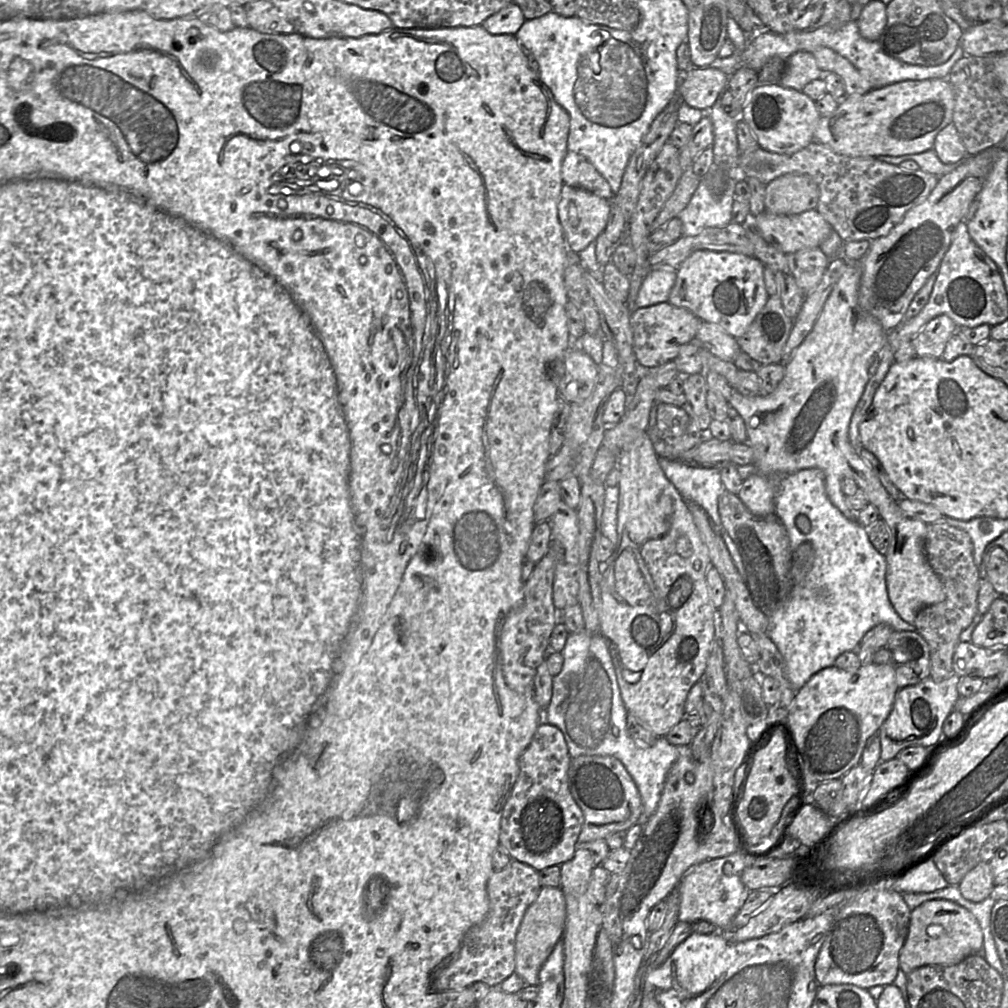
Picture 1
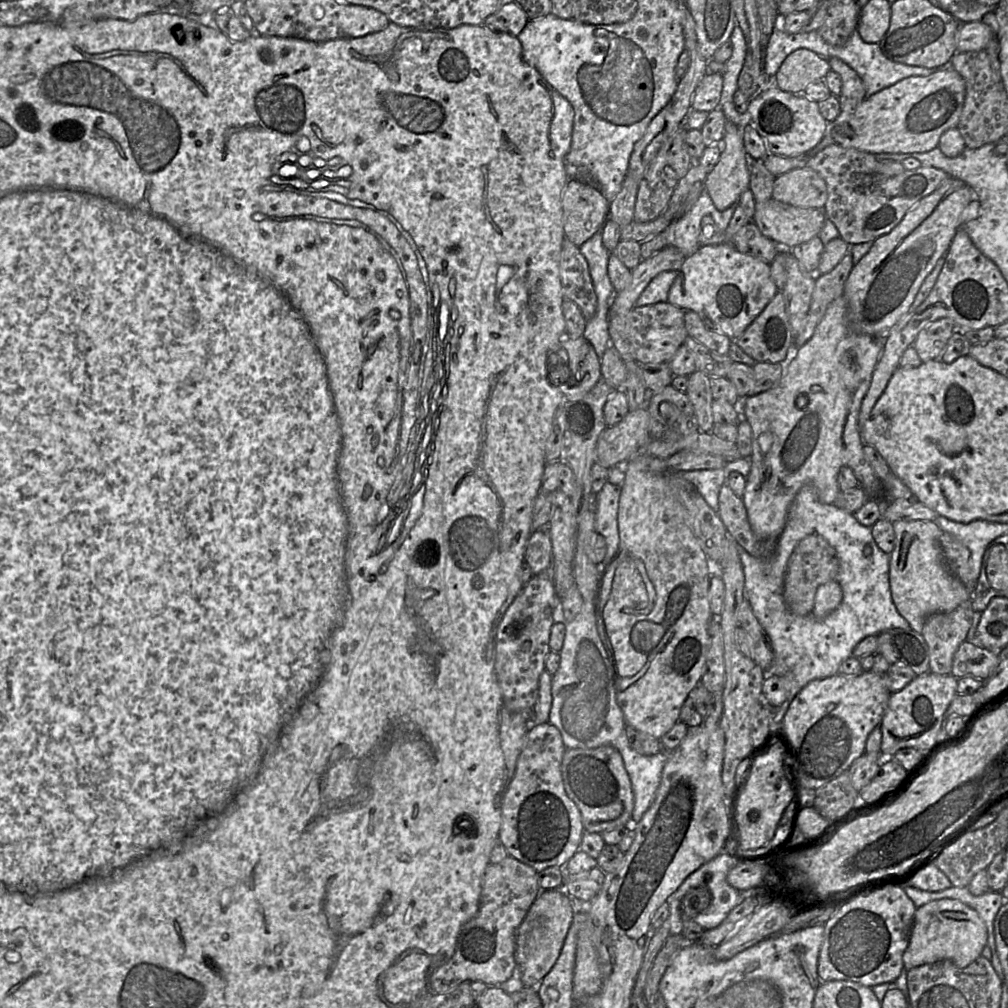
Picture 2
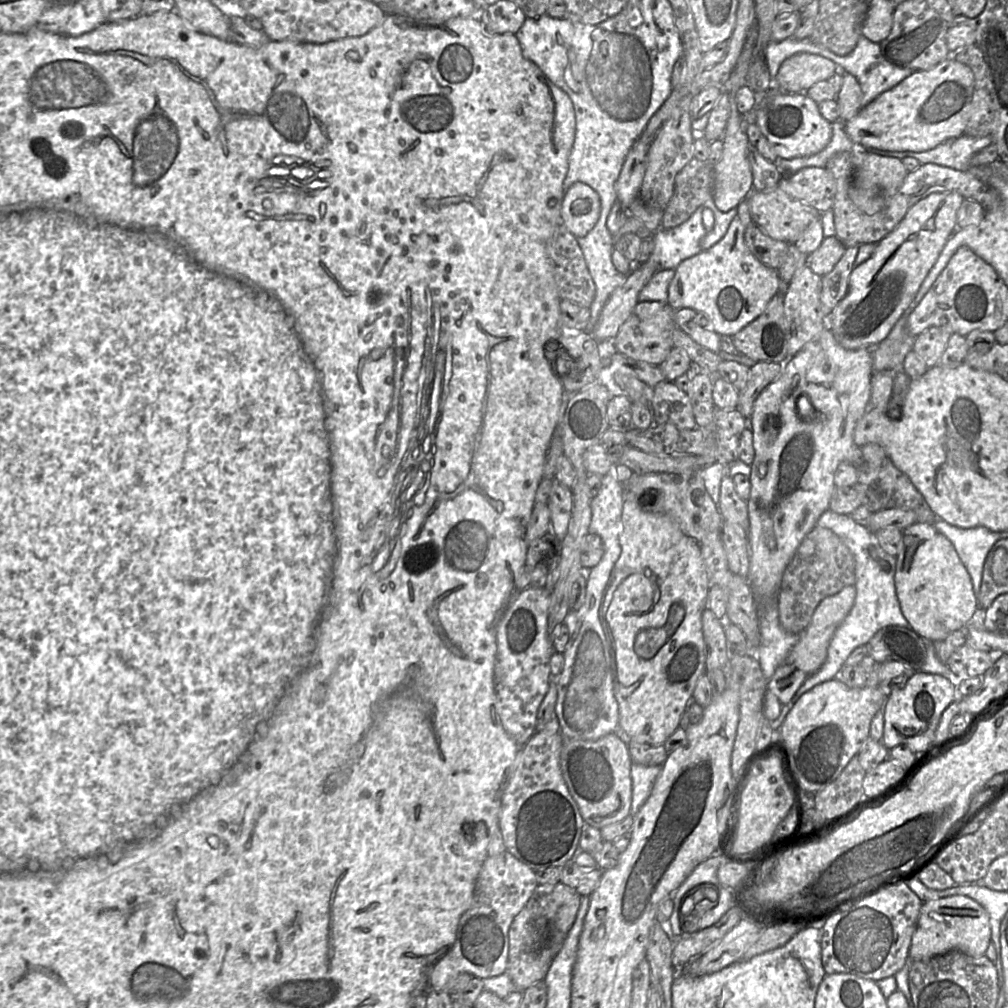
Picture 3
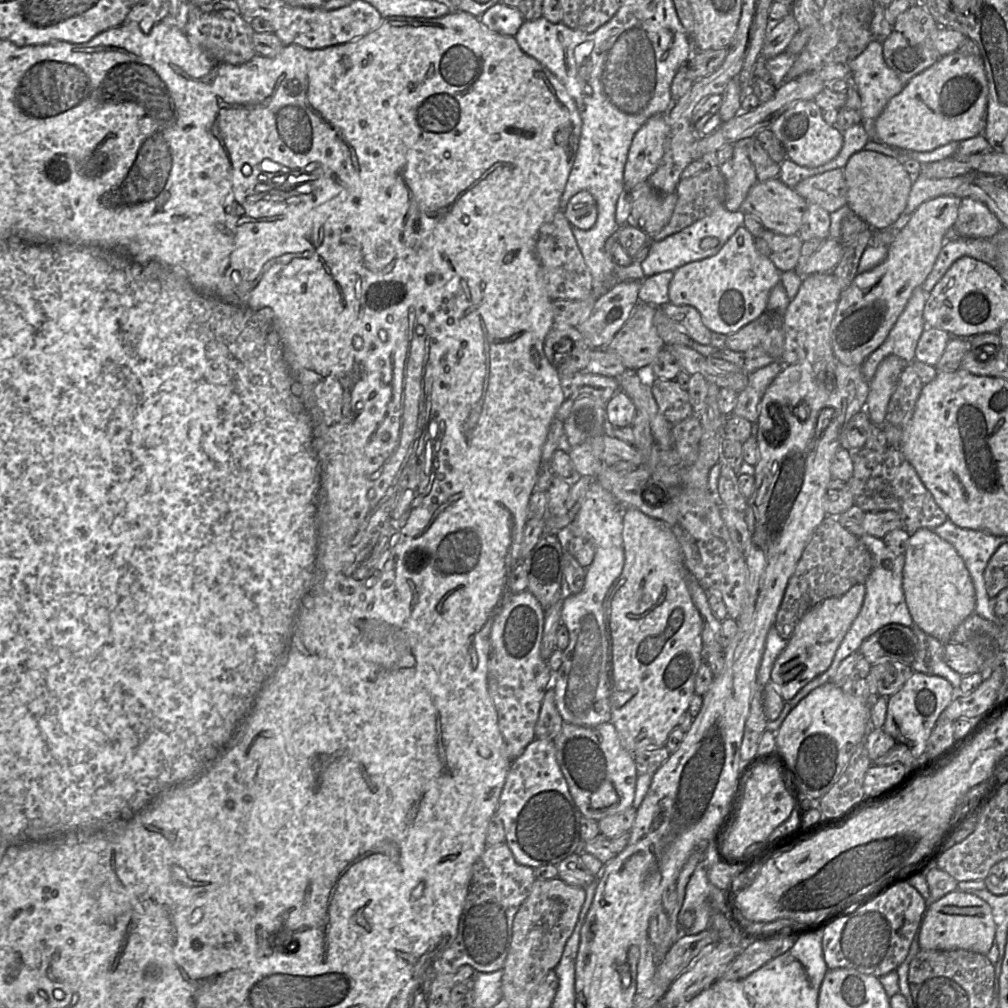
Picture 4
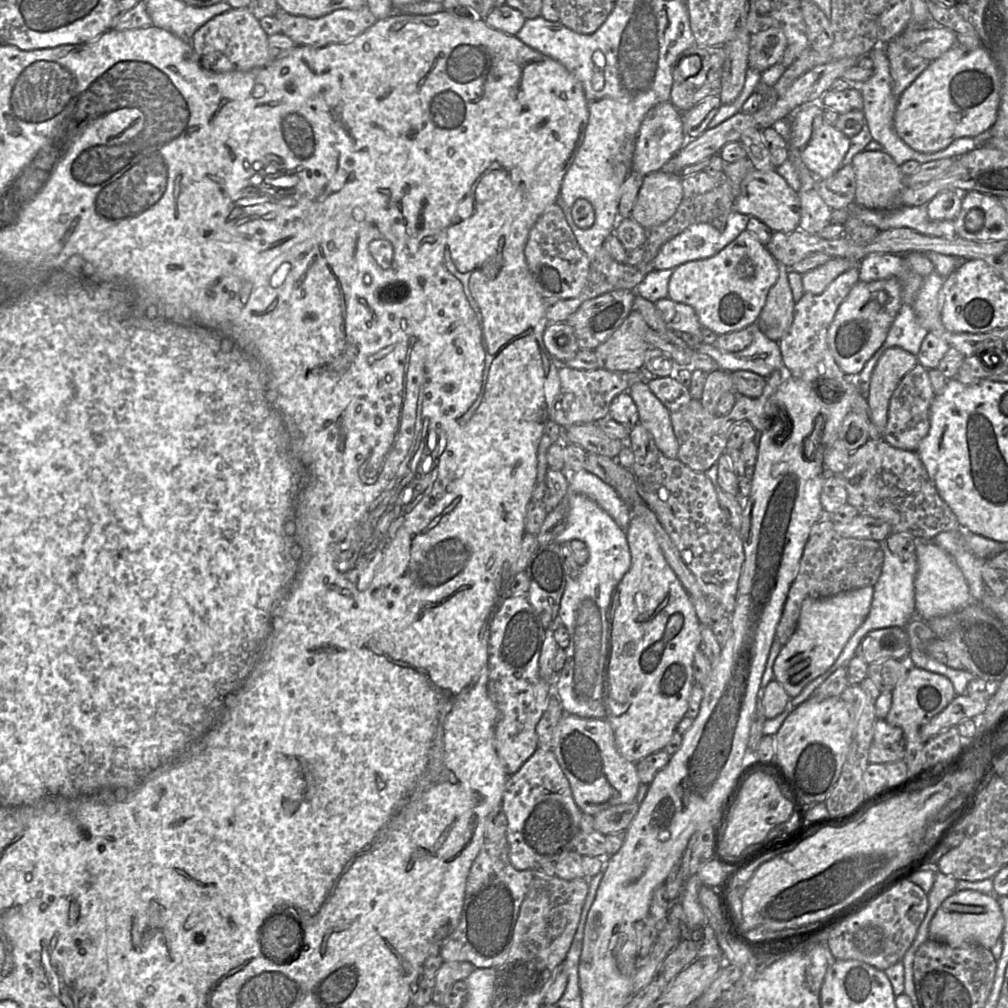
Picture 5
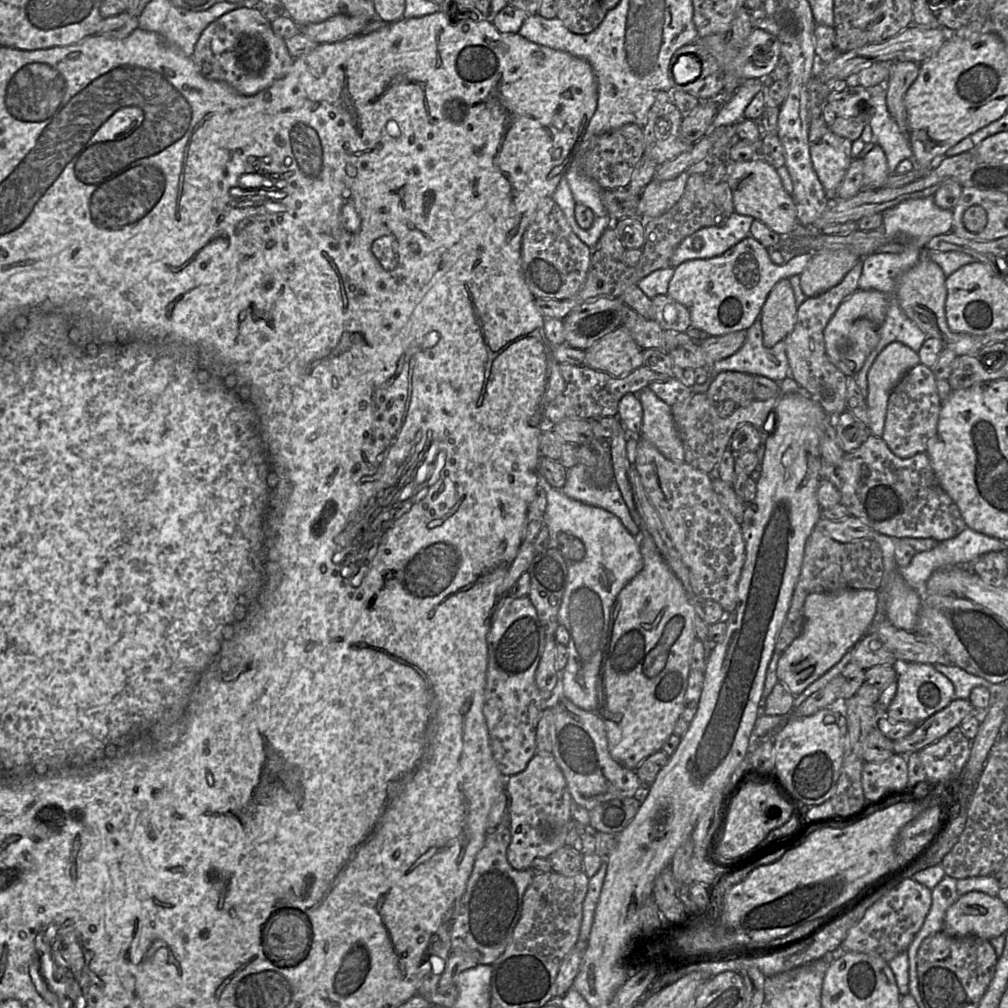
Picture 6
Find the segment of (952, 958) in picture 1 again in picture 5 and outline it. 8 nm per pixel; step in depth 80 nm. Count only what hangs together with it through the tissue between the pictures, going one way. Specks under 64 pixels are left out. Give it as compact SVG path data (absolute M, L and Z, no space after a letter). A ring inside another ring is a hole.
M957 890L943 901L929 924L930 940L950 947L980 945L991 949L1001 937L1004 917L995 898L973 890Z

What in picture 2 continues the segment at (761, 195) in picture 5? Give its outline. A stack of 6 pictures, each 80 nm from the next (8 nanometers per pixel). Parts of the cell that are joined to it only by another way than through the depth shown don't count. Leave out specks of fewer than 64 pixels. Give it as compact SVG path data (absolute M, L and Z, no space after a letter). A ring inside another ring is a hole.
M772 198L756 203L752 218L764 236L789 250L818 236L825 220L823 208L796 207Z

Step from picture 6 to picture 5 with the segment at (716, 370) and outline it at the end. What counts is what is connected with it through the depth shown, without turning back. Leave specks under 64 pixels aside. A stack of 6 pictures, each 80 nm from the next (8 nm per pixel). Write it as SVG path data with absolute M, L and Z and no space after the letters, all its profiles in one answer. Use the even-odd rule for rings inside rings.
M761 330L755 333L748 347L738 352L721 350L713 344L694 340L685 333L677 334L688 346L713 358L718 368L723 371L751 371L767 378L774 371L784 367L779 343L768 339Z

